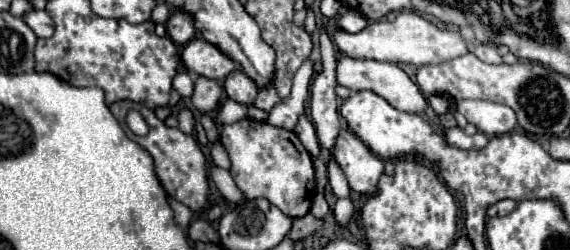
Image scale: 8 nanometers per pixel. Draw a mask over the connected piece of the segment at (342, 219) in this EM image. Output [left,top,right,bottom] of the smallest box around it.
[333,198,355,224]

